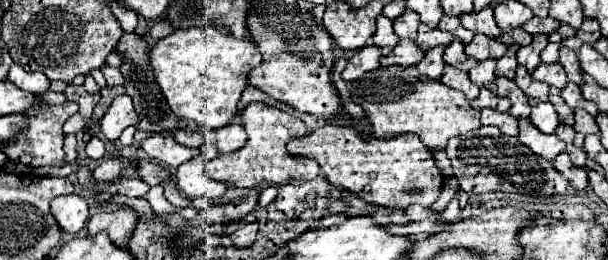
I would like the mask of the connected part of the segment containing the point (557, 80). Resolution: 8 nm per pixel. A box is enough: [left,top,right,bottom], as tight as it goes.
[532,62,568,88]

